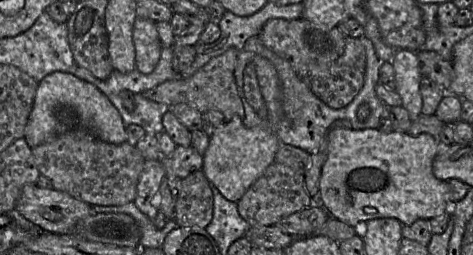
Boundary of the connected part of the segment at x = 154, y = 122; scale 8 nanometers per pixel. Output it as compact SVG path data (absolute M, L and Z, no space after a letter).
M134 94L135 108L134 108L134 110L133 110L132 112L129 112L129 111L127 111L127 109L124 107L124 105L123 105L123 100L122 100L121 98L120 98L120 100L119 100L118 98L116 98L116 99L118 100L117 102L119 103L119 105L120 105L120 106L123 106L123 108L124 108L124 109L123 109L124 112L121 112L120 115L121 115L121 117L122 117L122 119L123 119L123 121L124 121L124 123L125 123L126 126L127 126L128 118L130 118L130 117L143 117L143 118L147 119L147 120L148 120L148 123L149 123L149 124L145 124L144 127L142 127L142 128L145 130L146 133L158 135L159 133L161 133L162 131L164 131L164 126L163 126L163 124L162 124L162 117L163 117L163 115L164 115L168 110L170 110L170 107L169 107L168 105L166 105L166 104L164 104L164 103L158 103L158 102L155 102L155 101L146 99L146 98L144 98L144 97L142 96L142 94Z

